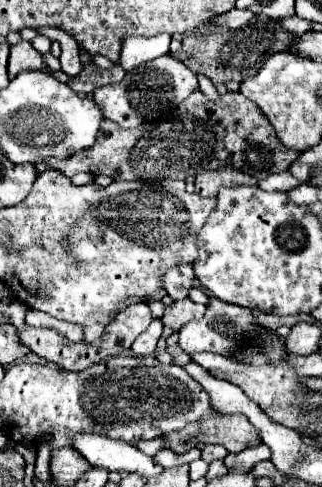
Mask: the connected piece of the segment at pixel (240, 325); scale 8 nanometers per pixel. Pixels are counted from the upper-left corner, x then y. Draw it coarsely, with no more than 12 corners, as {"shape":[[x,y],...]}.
{"shape":[[210,297],[206,315],[178,331],[178,345],[228,355],[254,335],[246,307]]}

